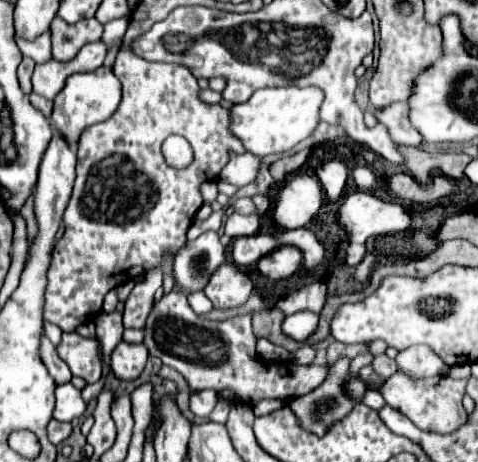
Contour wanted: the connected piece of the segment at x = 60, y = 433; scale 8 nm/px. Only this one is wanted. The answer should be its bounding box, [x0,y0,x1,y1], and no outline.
[47,419,71,445]

